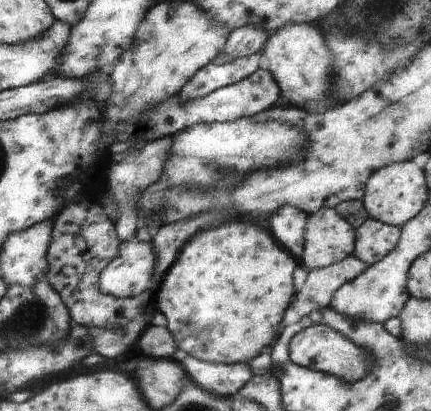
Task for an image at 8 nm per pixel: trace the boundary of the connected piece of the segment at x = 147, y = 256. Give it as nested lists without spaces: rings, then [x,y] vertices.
[[[157,240],[122,242],[119,256],[112,258],[99,275],[100,291],[119,299],[133,298],[147,291],[153,280],[157,250]]]

